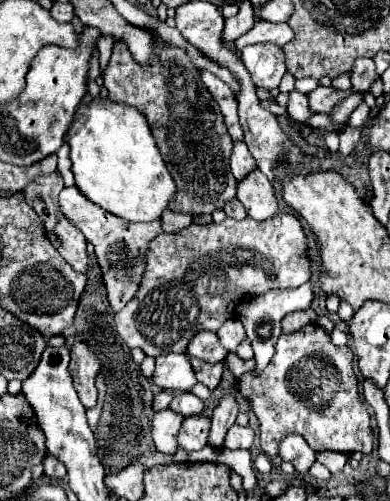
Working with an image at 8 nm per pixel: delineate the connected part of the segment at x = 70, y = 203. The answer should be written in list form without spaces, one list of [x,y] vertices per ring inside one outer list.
[[[64,187],[60,193],[60,209],[64,217],[76,225],[88,243],[94,245],[96,261],[102,269],[102,283],[106,287],[106,297],[110,309],[116,313],[120,311],[138,291],[142,283],[142,275],[146,269],[146,253],[150,241],[162,233],[162,221],[156,219],[152,223],[132,223],[122,217],[116,217],[98,205],[90,203],[76,187]]]

